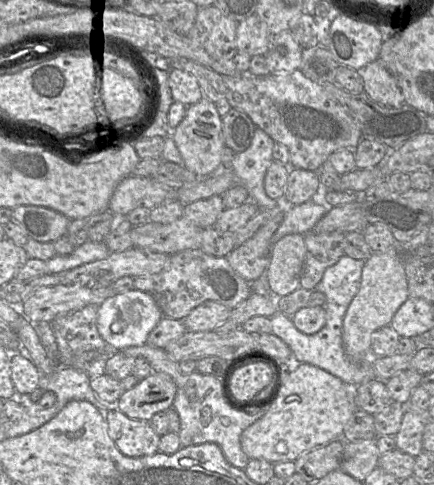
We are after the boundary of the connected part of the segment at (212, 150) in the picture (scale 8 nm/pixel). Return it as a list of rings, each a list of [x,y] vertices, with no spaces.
[[[208,99],[187,106],[186,115],[181,123],[165,138],[161,158],[165,161],[182,164],[198,177],[207,177],[222,166],[221,154],[224,148],[222,117],[216,106]]]

